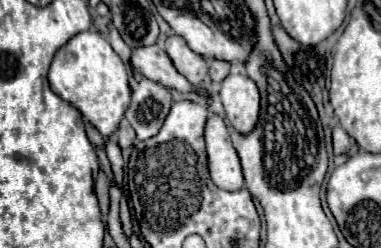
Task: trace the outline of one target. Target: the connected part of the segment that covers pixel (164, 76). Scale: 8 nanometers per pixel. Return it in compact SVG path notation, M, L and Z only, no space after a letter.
M153 44L151 48L139 48L139 52L131 54L131 64L135 66L137 72L141 72L145 78L167 86L167 88L175 88L179 92L195 92L207 98L207 104L213 102L211 94L199 86L189 84L189 80L185 76L181 76L171 58L167 56L167 52L163 48L159 48L157 44Z

